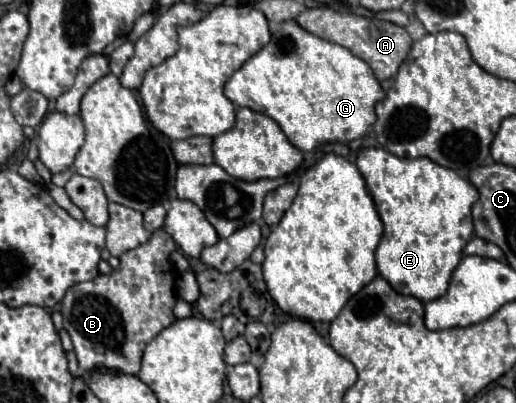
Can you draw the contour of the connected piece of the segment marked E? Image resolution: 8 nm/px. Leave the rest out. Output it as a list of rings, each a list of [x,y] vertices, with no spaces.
[[[366,148],[358,154],[356,166],[366,180],[368,192],[374,200],[374,206],[384,224],[382,240],[376,248],[376,266],[388,284],[404,296],[414,296],[422,302],[440,298],[448,288],[452,270],[460,264],[462,250],[474,236],[472,226],[472,206],[478,200],[478,190],[470,180],[460,178],[454,170],[448,170],[428,158],[406,160],[398,158],[382,148]]]

